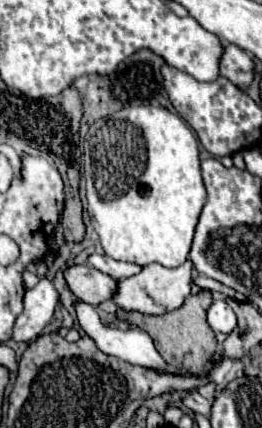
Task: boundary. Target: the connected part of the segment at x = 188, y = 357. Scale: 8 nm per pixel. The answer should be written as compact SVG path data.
M200 291L196 295L190 295L180 309L174 309L166 315L142 315L142 313L124 311L124 309L118 309L116 315L118 315L118 319L122 319L126 323L144 329L154 339L158 353L164 357L164 361L168 365L172 365L174 369L178 369L182 373L198 375L206 369L206 365L210 363L210 359L214 357L216 347L218 347L214 331L206 321L206 311L208 311L210 303L212 303L212 293Z

